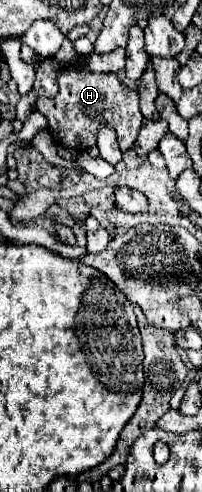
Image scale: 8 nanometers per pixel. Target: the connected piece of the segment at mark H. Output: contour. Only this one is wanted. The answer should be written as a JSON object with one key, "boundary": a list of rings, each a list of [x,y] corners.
{"boundary":[[[65,66],[59,76],[59,94],[55,98],[37,98],[35,110],[47,118],[47,130],[55,144],[71,150],[89,150],[97,146],[97,134],[103,126],[111,126],[117,134],[117,144],[125,152],[133,146],[141,130],[141,112],[137,92],[127,88],[117,74],[85,72],[75,66]]]}

